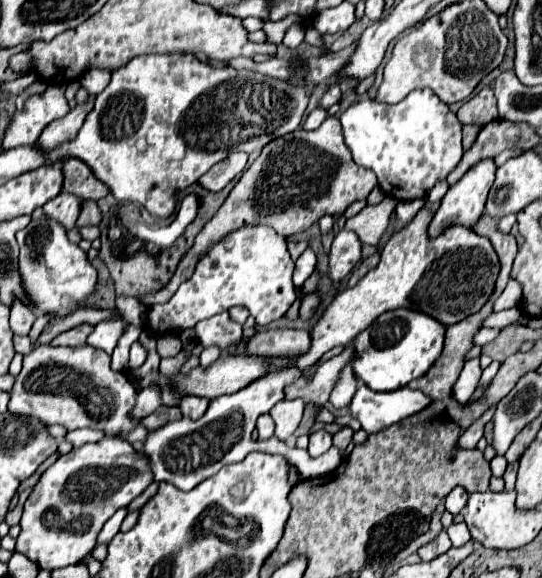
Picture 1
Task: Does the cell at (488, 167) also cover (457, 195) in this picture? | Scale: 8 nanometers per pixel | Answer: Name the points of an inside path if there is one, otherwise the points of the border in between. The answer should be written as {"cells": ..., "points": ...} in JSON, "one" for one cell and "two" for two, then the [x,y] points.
{"cells":"one","points":[[472,180]]}

